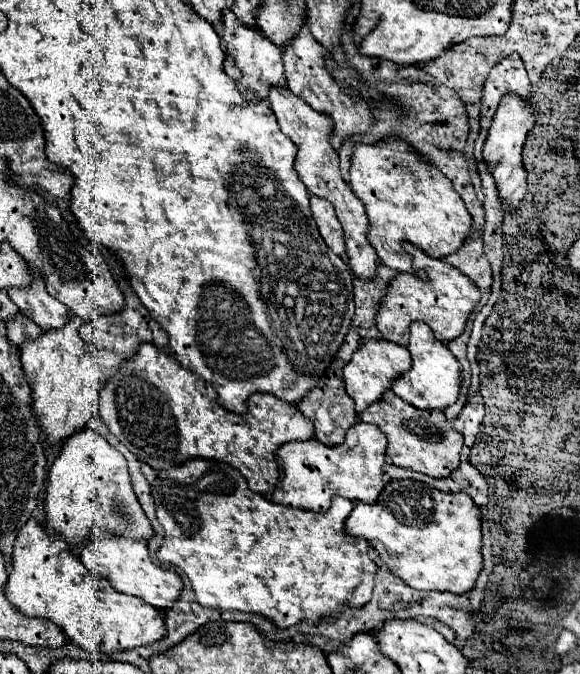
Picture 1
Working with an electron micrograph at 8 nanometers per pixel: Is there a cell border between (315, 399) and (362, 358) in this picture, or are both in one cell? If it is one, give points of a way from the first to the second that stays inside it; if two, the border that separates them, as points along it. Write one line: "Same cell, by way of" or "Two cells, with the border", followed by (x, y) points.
Two cells, with the border (358, 416), (355, 411), (354, 399), (346, 392), (345, 385), (343, 385), (342, 370), (352, 359), (352, 354), (358, 349), (361, 339)

